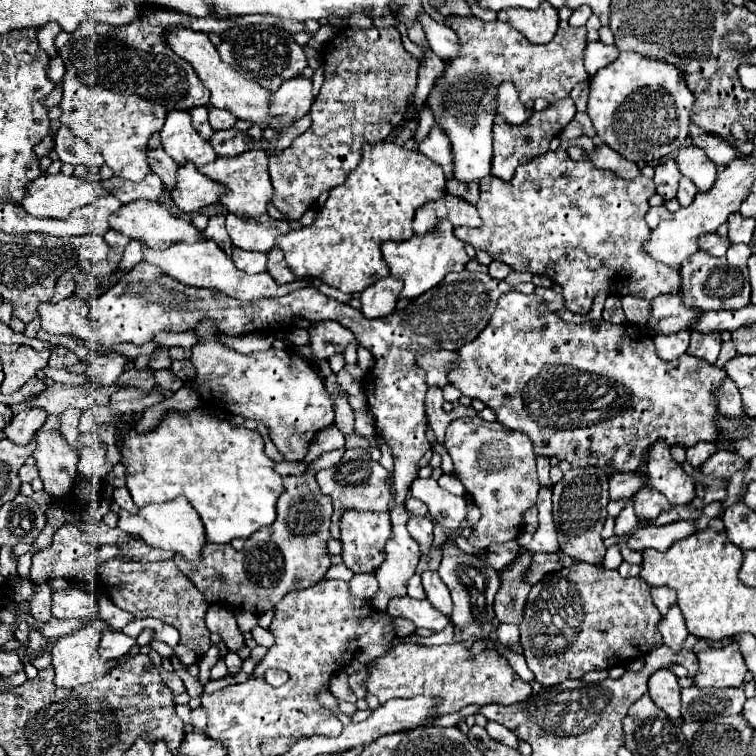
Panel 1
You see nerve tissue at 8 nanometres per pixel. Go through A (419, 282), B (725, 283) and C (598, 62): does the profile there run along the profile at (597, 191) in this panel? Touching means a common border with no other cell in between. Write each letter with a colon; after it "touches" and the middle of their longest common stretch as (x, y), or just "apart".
A: touches (457, 236)
B: touches (680, 281)
C: apart

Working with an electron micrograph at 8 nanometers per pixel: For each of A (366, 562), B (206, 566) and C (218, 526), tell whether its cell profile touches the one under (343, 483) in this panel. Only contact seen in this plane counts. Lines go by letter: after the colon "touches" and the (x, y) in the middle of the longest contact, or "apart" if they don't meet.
A: touches (366, 510)
B: touches (324, 494)
C: apart

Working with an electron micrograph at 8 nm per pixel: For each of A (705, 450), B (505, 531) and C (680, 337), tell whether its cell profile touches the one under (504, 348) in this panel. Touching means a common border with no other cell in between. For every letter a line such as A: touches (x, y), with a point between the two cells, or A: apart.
A: touches (700, 441)
B: touches (520, 432)
C: touches (663, 358)

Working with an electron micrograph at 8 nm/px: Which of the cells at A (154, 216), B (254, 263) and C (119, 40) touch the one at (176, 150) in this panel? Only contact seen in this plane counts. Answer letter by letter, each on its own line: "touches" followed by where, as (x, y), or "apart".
A: apart
B: apart
C: touches (170, 111)

